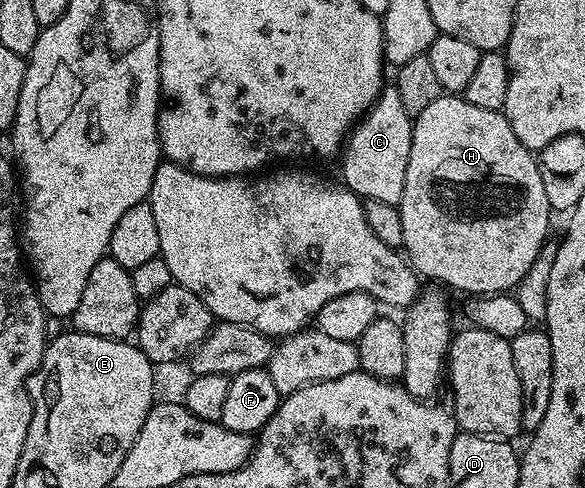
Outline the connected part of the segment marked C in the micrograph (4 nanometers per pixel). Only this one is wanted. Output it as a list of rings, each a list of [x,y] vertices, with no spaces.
[[[397,87],[382,88],[373,107],[353,125],[340,153],[340,179],[345,187],[365,200],[400,205],[403,182],[407,182],[407,158],[411,158],[413,122]]]

